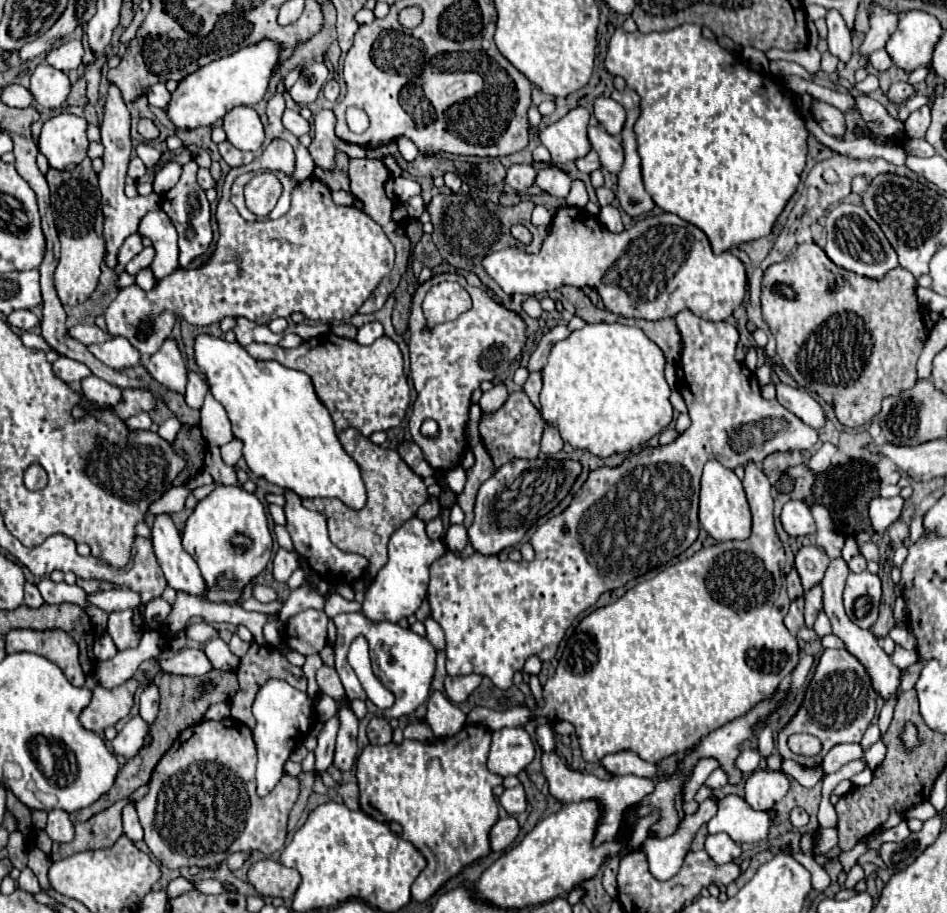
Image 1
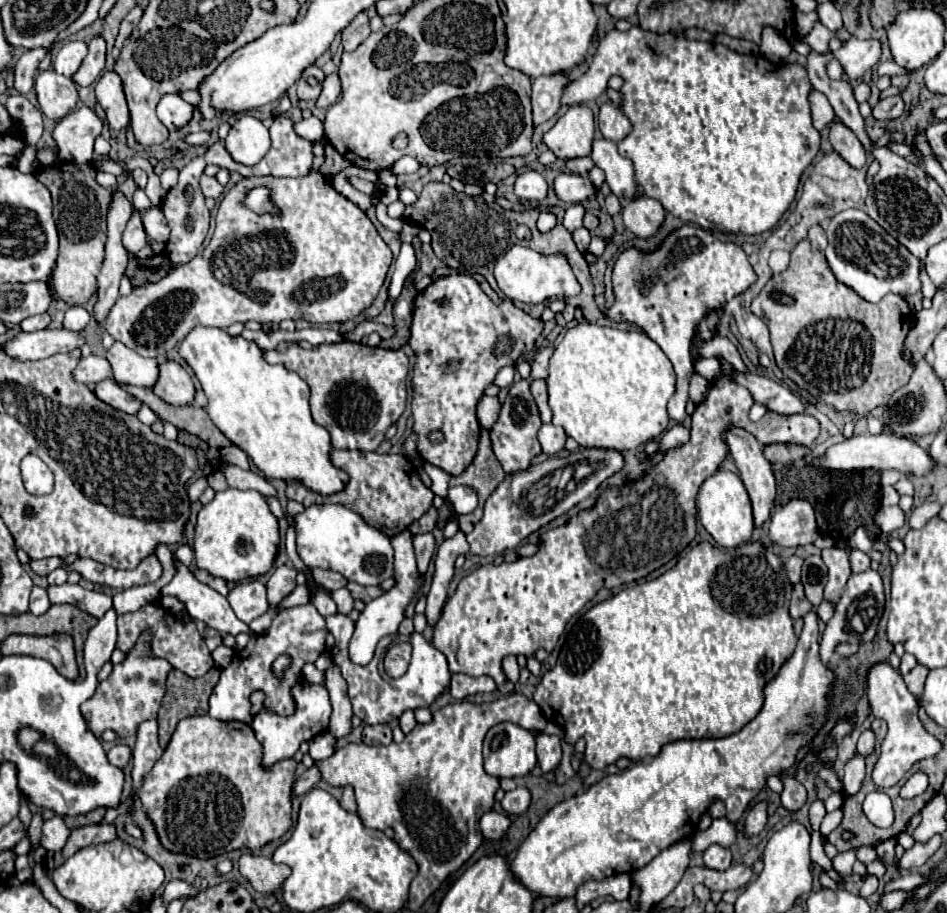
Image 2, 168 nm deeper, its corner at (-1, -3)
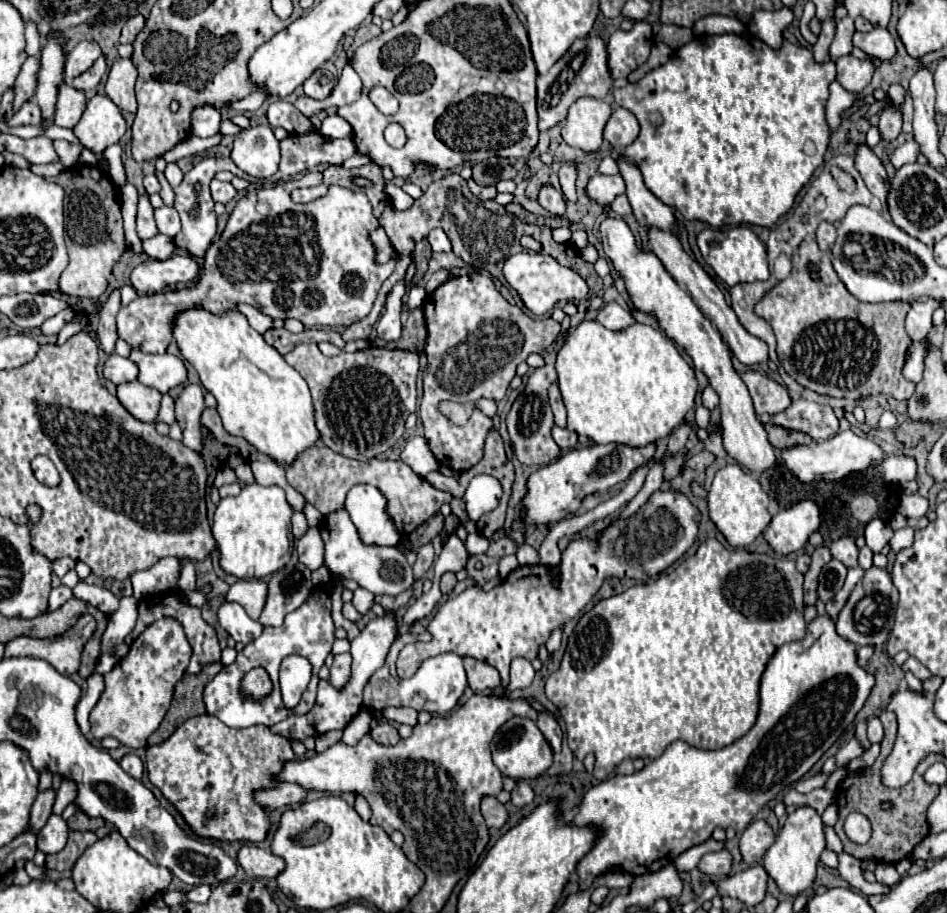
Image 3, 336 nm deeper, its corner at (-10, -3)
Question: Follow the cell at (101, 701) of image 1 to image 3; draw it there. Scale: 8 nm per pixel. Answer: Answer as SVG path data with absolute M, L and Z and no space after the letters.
M160 618L150 624L130 646L128 654L104 674L104 690L90 712L90 734L96 740L112 736L126 748L146 748L148 736L160 726L170 702L174 684L186 672L192 648L176 618Z

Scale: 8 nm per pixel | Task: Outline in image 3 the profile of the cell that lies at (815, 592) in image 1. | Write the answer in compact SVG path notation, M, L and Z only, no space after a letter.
M816 616L808 624L806 636L802 640L782 644L768 660L760 678L758 720L748 730L748 734L722 750L698 750L680 740L672 742L660 758L648 762L640 772L630 776L616 774L590 788L584 794L580 812L572 824L592 824L602 832L602 836L578 864L576 874L580 878L580 888L588 888L592 880L604 874L608 868L634 876L656 872L662 866L672 864L684 850L706 842L714 828L732 828L738 834L744 832L758 810L776 798L780 790L796 784L844 734L844 730L862 710L870 690L874 688L874 676L858 666L856 652L858 648L850 640L838 636L830 616Z

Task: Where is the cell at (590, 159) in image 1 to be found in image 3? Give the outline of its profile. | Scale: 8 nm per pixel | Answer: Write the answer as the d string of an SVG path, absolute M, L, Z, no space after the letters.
M562 164L560 170L558 170L558 178L560 178L560 184L562 184L562 190L564 190L564 196L568 196L568 190L574 190L574 182L576 182L576 166L574 164Z

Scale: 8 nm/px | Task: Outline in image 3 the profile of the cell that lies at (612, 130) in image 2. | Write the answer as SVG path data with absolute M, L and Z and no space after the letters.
M616 108L604 128L604 140L614 150L624 150L628 144L632 144L638 136L638 122L634 114L626 108Z

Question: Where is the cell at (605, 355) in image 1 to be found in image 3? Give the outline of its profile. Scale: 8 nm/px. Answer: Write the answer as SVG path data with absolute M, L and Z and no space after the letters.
M582 322L564 342L556 358L558 386L568 410L568 430L588 436L596 444L626 444L646 446L658 438L668 436L684 422L686 412L694 406L698 382L692 366L680 356L676 346L656 328L634 322L632 326L612 332L600 322Z

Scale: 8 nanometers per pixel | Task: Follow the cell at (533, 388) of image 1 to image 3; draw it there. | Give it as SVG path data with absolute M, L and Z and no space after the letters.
M558 384L550 386L550 406L552 406L552 412L554 412L556 426L566 426L566 408L564 408Z

